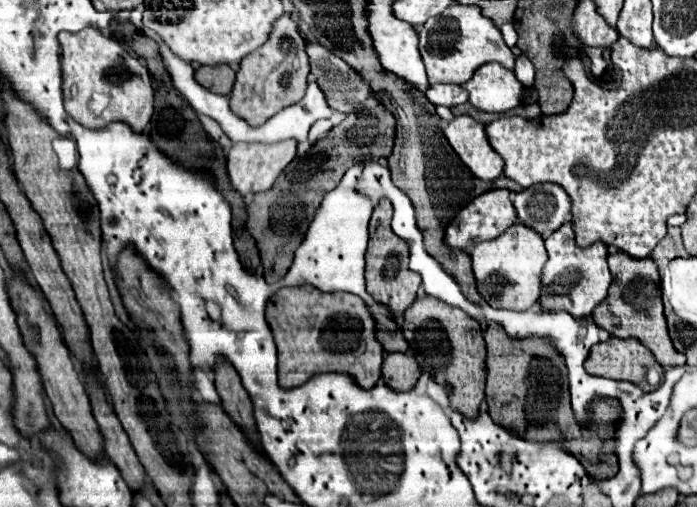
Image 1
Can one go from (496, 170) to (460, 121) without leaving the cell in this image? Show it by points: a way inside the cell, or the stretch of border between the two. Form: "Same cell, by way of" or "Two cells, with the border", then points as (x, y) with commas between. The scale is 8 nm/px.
Same cell, by way of (495, 170)

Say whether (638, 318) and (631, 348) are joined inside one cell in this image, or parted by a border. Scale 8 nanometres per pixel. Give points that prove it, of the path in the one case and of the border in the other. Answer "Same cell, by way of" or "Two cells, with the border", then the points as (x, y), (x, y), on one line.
Two cells, with the border (611, 336), (620, 339), (637, 338), (637, 340), (640, 340), (651, 350), (657, 362), (664, 367)

